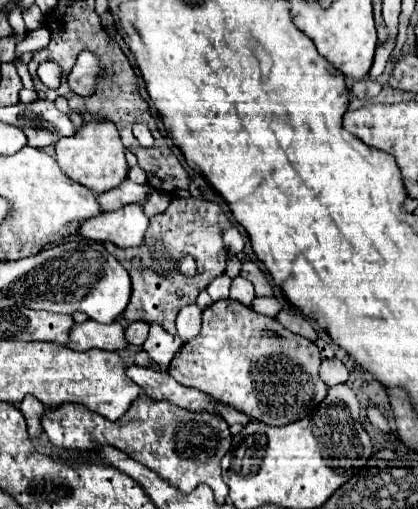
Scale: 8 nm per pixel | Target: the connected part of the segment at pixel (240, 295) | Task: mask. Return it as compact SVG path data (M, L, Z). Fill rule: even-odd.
M234 277L232 279L232 285L230 285L230 297L244 303L244 305L250 305L254 301L254 287L248 279L244 277Z

